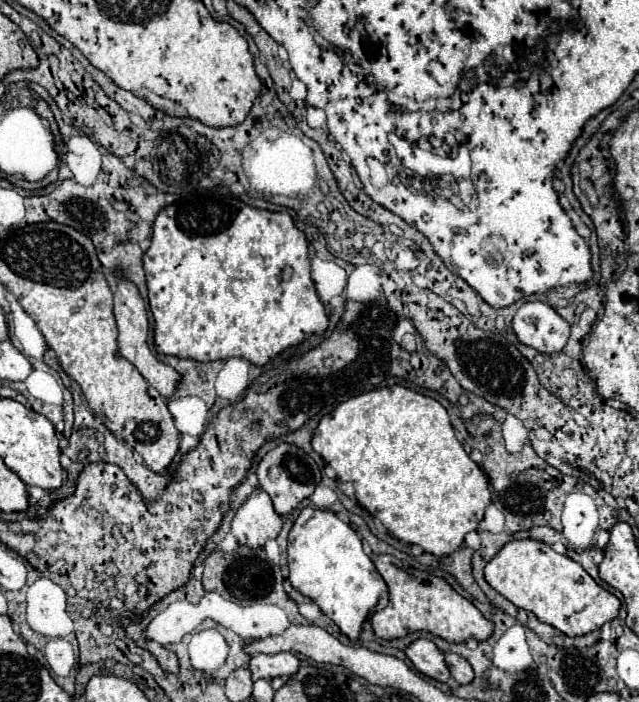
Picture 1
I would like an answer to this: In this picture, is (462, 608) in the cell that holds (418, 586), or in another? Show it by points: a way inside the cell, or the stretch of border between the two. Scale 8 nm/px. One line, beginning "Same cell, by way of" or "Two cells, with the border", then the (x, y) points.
Same cell, by way of (437, 601)

